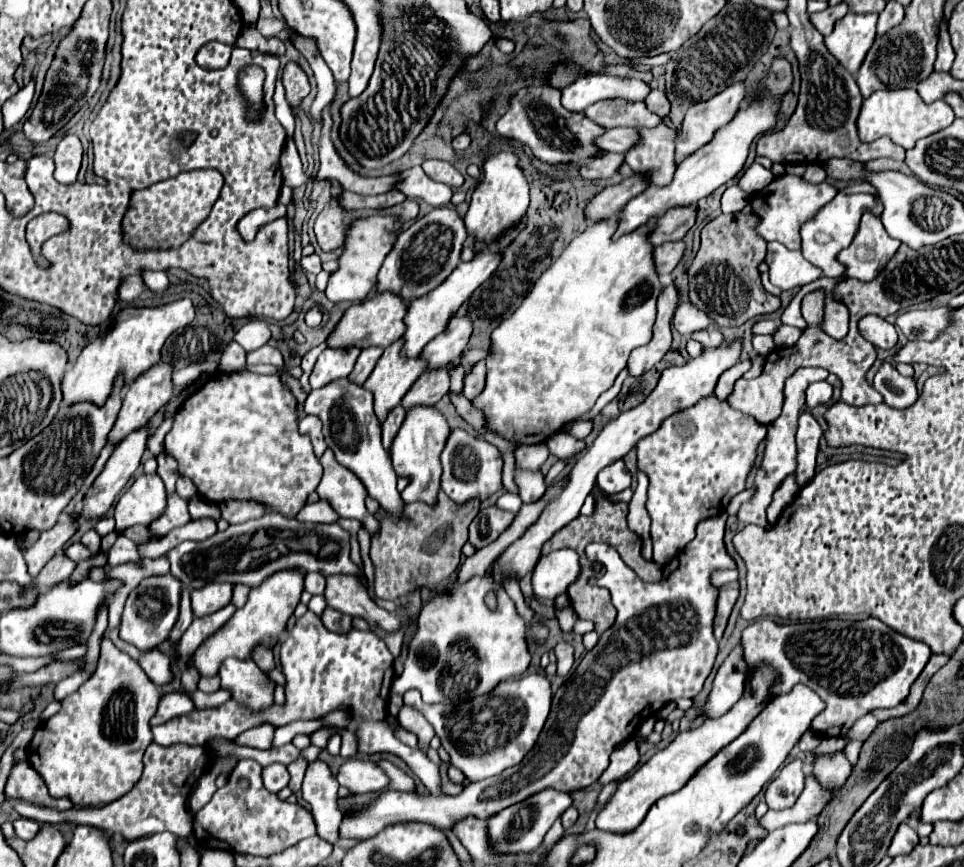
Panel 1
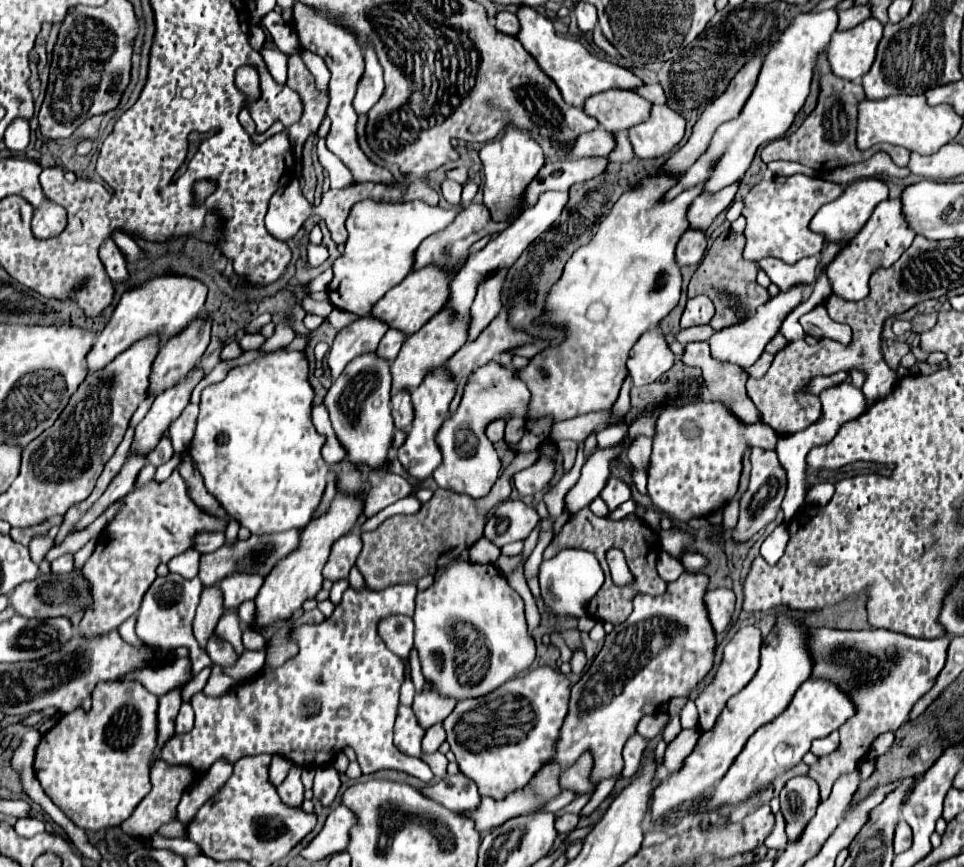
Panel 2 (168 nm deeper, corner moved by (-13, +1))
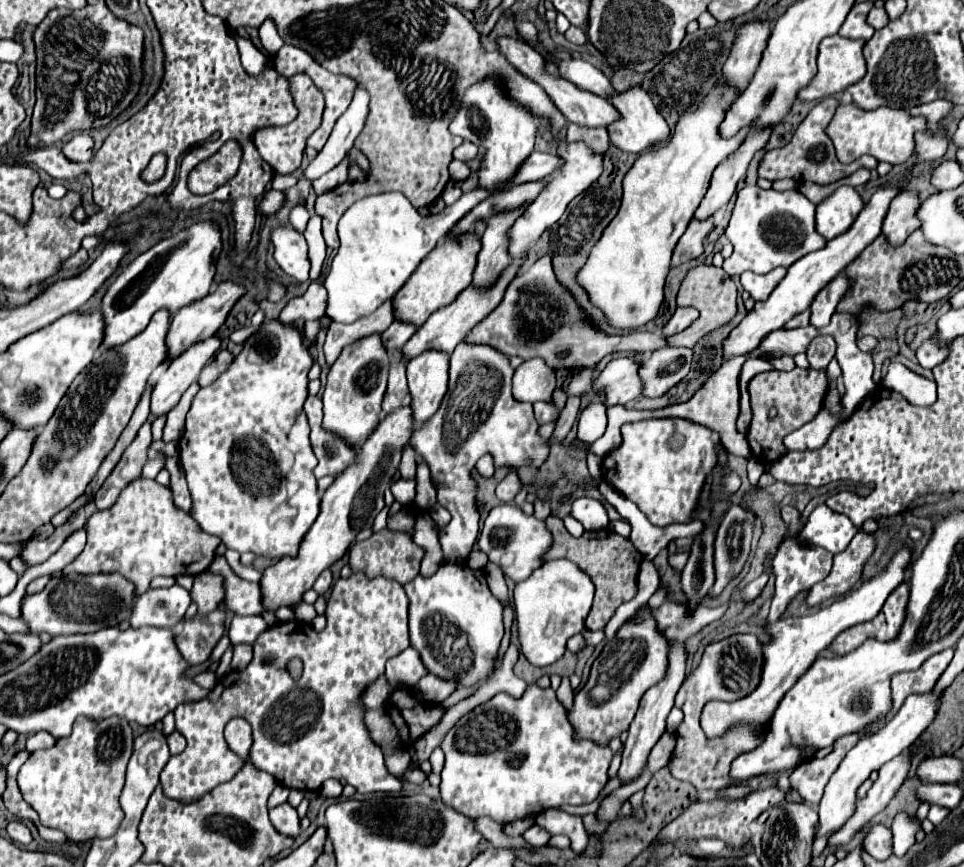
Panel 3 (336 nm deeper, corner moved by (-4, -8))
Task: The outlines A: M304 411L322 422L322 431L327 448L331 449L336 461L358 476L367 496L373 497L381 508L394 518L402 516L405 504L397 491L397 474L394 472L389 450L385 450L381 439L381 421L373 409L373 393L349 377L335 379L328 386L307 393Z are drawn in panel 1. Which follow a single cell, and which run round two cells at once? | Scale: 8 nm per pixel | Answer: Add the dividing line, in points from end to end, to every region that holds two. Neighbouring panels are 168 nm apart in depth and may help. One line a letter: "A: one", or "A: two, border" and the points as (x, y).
A: one

